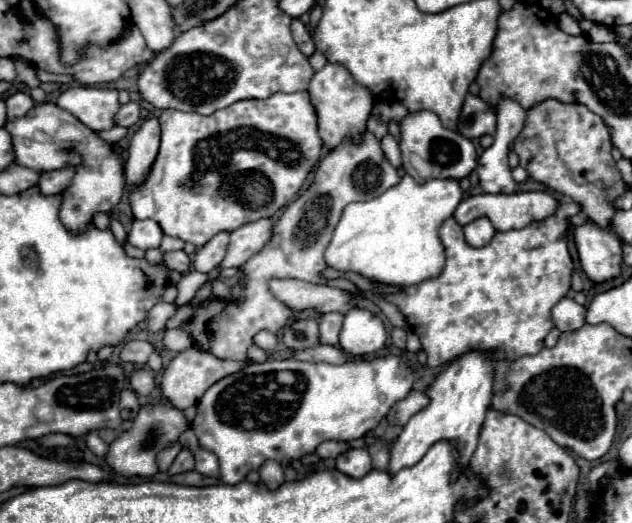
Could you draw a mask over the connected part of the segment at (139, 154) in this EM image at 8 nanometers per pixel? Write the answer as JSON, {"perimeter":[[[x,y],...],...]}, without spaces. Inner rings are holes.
{"perimeter":[[[150,116],[142,122],[142,126],[134,132],[128,148],[128,162],[124,166],[126,182],[130,188],[140,184],[156,160],[156,152],[160,146],[160,122],[156,116]]]}

